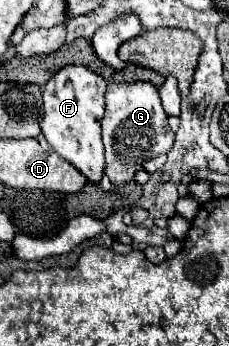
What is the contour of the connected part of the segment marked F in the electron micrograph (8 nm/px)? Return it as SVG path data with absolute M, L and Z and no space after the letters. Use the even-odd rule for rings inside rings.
M68 66L58 70L42 90L44 116L42 134L50 146L68 162L72 162L90 182L98 182L104 172L104 144L100 120L104 116L104 94L108 80L84 66Z

